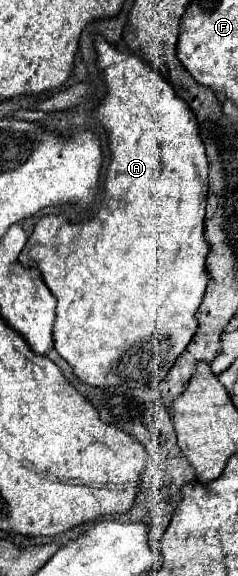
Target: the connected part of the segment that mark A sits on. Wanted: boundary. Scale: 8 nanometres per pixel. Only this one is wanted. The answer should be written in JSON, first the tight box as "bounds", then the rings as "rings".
{"bounds":[19,35,209,387],"rings":[[[103,35],[93,37],[93,47],[97,53],[99,77],[107,89],[103,101],[93,111],[93,119],[107,131],[107,141],[109,141],[109,151],[111,151],[111,159],[109,159],[107,173],[105,173],[105,187],[103,187],[105,191],[101,195],[103,201],[99,203],[99,209],[83,223],[69,221],[69,219],[65,219],[63,213],[51,213],[51,215],[39,217],[33,227],[33,233],[29,235],[29,239],[21,251],[19,261],[25,267],[37,267],[41,271],[43,281],[47,283],[51,293],[57,297],[53,343],[55,343],[57,353],[73,367],[75,375],[81,381],[85,381],[89,385],[99,385],[99,387],[117,387],[117,385],[123,385],[123,387],[151,385],[151,387],[155,387],[169,373],[175,359],[183,353],[183,349],[195,335],[195,329],[197,329],[195,313],[201,305],[201,299],[205,295],[205,287],[209,281],[209,273],[207,273],[207,265],[205,265],[209,245],[207,245],[207,239],[203,237],[203,221],[205,221],[207,189],[209,189],[209,161],[205,157],[205,147],[199,137],[195,115],[191,113],[191,109],[187,109],[185,101],[177,97],[177,93],[171,89],[171,85],[159,73],[155,73],[153,67],[147,65],[147,61],[143,61],[141,55],[137,55],[129,49],[123,49],[123,51],[117,49]]]}

